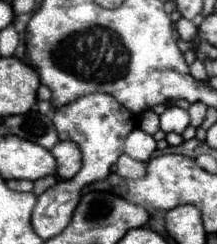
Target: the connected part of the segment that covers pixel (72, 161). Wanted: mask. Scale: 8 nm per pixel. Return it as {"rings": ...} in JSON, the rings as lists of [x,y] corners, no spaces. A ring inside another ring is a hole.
{"rings":[[[59,141],[51,155],[57,159],[57,177],[59,179],[71,179],[81,169],[81,151],[71,141]]]}

